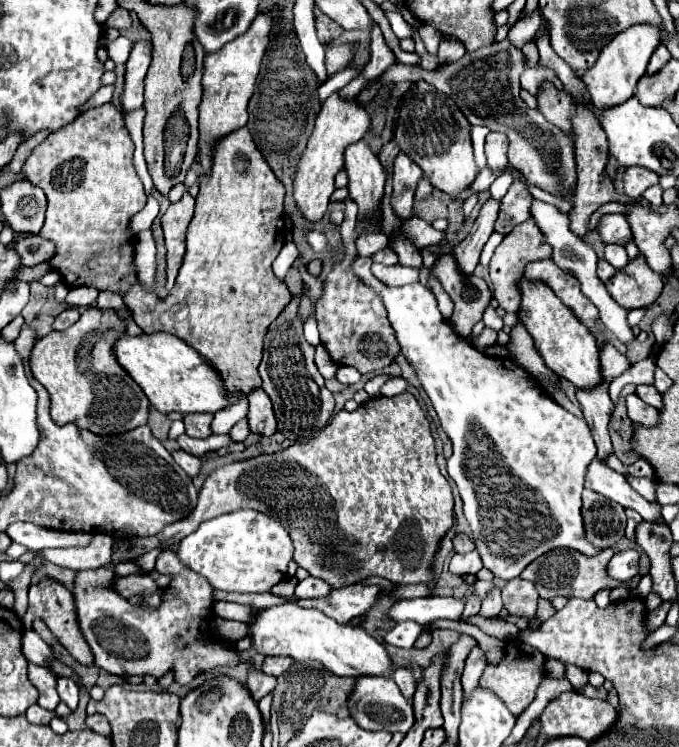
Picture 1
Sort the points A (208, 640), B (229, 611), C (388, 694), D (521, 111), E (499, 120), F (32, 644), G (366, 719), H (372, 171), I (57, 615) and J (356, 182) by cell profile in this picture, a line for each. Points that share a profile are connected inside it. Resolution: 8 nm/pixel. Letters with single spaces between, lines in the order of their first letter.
A
B
C G
D E
F
H J
I

